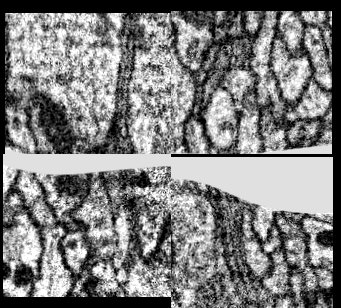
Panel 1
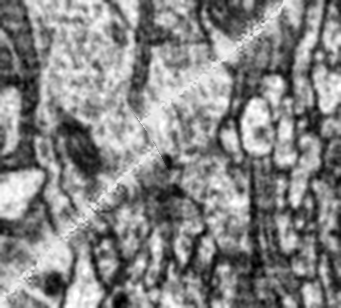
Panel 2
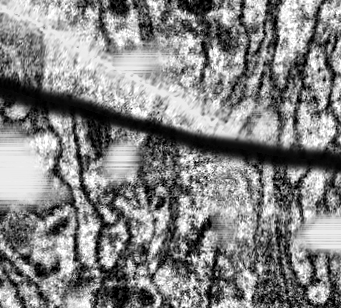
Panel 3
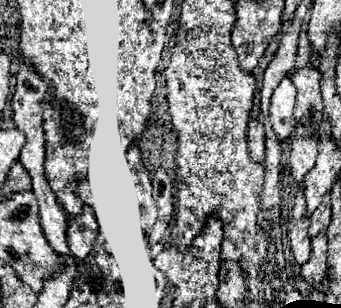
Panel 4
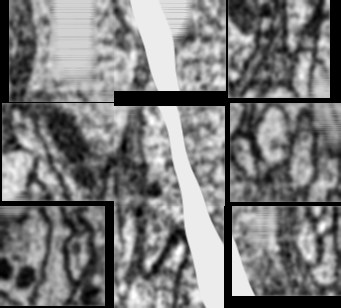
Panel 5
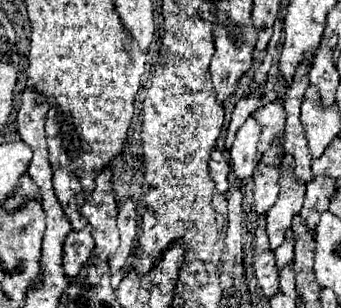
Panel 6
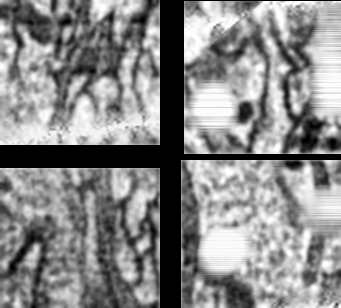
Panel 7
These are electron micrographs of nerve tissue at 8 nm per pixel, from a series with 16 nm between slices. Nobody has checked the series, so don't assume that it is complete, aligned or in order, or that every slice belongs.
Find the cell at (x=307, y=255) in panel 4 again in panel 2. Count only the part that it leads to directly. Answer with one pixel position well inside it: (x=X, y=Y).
(x=289, y=240)

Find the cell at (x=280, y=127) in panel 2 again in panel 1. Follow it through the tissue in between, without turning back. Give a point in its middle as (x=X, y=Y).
(x=248, y=143)

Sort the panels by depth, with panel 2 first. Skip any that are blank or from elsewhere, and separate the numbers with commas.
2, 1, 5, 7, 6, 3, 4

